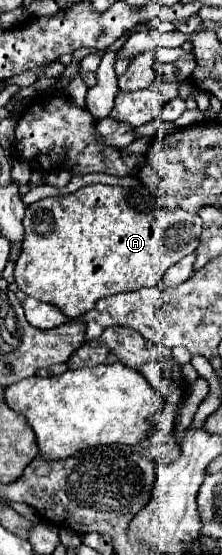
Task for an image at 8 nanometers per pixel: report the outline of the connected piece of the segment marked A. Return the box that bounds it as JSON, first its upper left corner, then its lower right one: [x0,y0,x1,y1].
[16,185,202,319]

